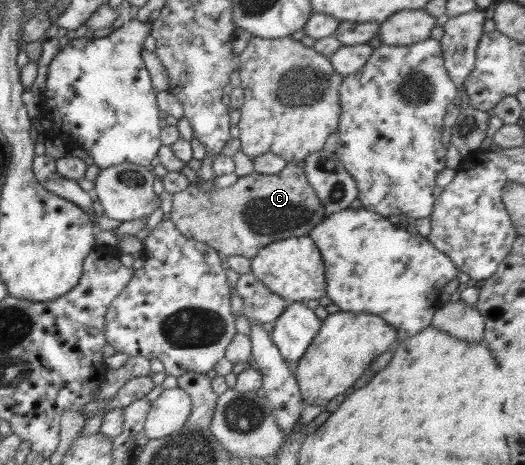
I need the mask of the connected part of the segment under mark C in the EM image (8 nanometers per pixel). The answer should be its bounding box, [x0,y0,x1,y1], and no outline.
[169,161,328,259]

